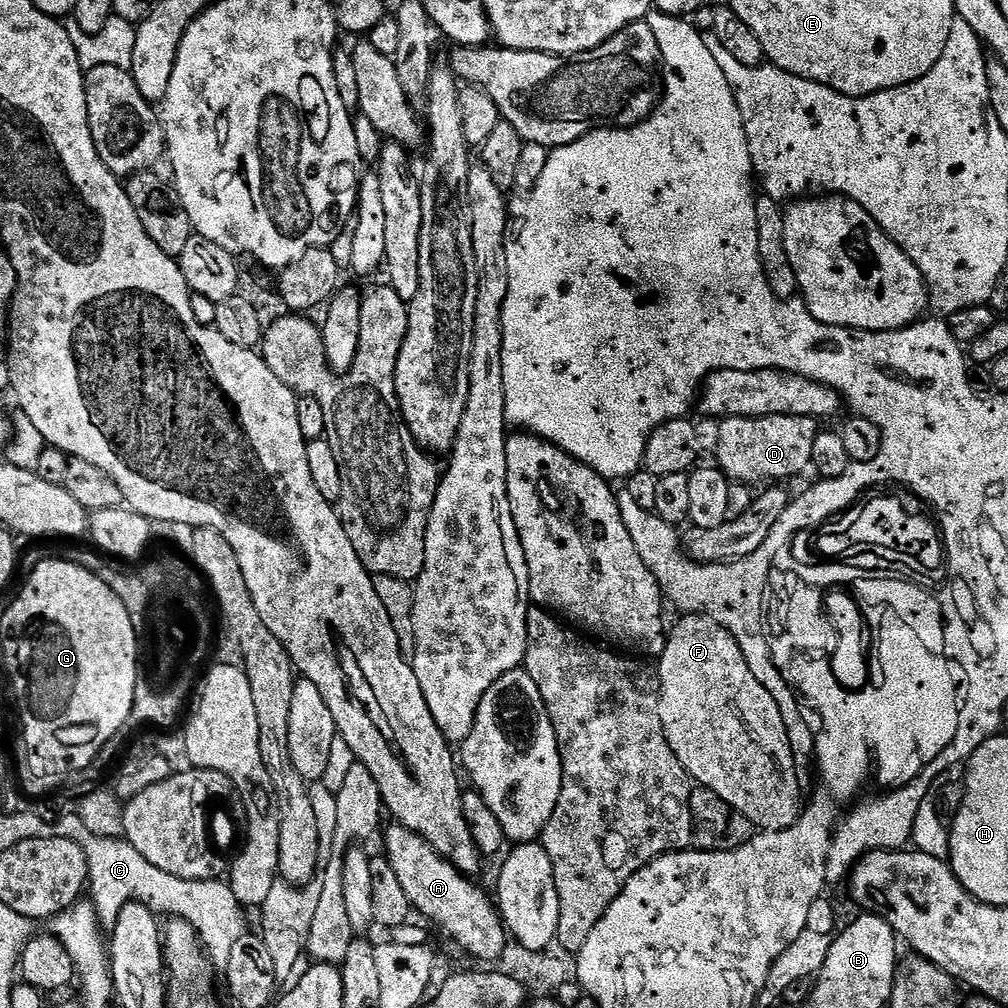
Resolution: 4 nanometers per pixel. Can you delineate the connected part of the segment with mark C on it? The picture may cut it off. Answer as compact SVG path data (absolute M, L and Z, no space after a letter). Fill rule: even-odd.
M89 832L84 836L80 841L88 857L90 900L95 904L98 918L105 929L112 930L116 927L125 906L141 904L161 917L180 916L188 920L190 926L198 930L213 965L227 965L230 950L234 950L234 942L238 942L238 938L246 935L244 928L246 908L234 896L228 882L220 878L215 880L174 878L174 874L166 874L166 870L158 870L158 866L146 862L146 858L142 858L142 854L138 854L138 850L134 850L134 846L123 838L101 839Z

